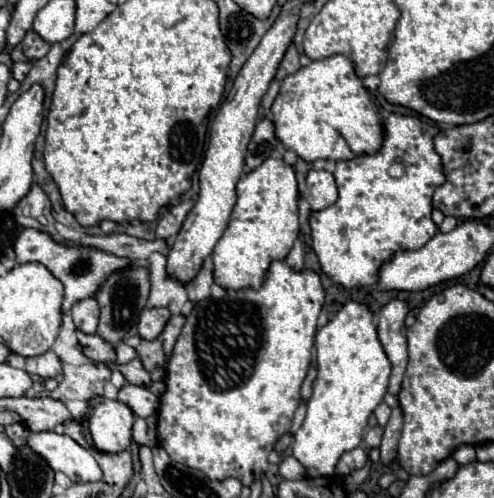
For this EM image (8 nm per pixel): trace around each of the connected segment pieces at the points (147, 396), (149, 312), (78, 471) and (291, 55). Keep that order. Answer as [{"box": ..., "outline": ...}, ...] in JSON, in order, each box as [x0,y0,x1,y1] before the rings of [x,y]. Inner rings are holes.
[{"box":[118,384,158,418],"outline":[[[126,384],[120,390],[118,400],[124,402],[126,406],[130,406],[130,410],[140,418],[148,418],[148,416],[154,416],[158,412],[158,398],[144,386]]]},{"box":[138,308,170,340],"outline":[[[146,308],[138,320],[138,334],[144,340],[156,340],[170,318],[168,308]]]},{"box":[26,430,102,482],"outline":[[[52,430],[30,432],[26,444],[34,454],[42,456],[52,470],[64,472],[72,482],[96,482],[102,478],[94,456],[66,434]]]},{"box":[276,44,300,80],"outline":[[[290,44],[288,50],[286,50],[286,54],[284,54],[284,58],[282,58],[282,62],[280,62],[280,68],[278,68],[278,72],[276,72],[276,78],[278,78],[278,80],[284,80],[288,74],[294,74],[296,70],[300,70],[298,50],[296,50],[294,44]]]}]

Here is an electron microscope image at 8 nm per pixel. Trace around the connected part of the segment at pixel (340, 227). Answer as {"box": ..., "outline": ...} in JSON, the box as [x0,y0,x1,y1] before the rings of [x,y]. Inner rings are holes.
{"box":[310,114,444,288],"outline":[[[390,114],[384,120],[384,142],[376,154],[336,162],[334,178],[338,200],[310,216],[312,248],[322,272],[332,282],[344,288],[372,286],[378,282],[380,266],[388,262],[396,250],[414,250],[416,246],[424,246],[424,242],[438,232],[438,226],[430,218],[434,188],[444,182],[444,174],[440,174],[440,158],[436,158],[436,150],[432,150],[432,134],[436,134],[436,130],[438,128],[432,122],[418,116]]]}

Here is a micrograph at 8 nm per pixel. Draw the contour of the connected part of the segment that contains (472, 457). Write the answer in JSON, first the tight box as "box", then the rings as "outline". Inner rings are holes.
{"box":[452,446,476,466],"outline":[[[460,446],[460,448],[454,450],[452,458],[454,458],[460,466],[466,466],[466,464],[470,464],[470,462],[476,462],[476,452],[474,452],[472,446]]]}

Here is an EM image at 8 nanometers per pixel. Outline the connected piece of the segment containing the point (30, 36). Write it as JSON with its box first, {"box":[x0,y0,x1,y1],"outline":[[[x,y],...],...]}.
{"box":[22,30,50,60],"outline":[[[28,30],[22,42],[24,42],[24,54],[28,60],[44,58],[44,54],[48,54],[50,50],[50,44],[44,38],[40,38],[34,30]]]}

